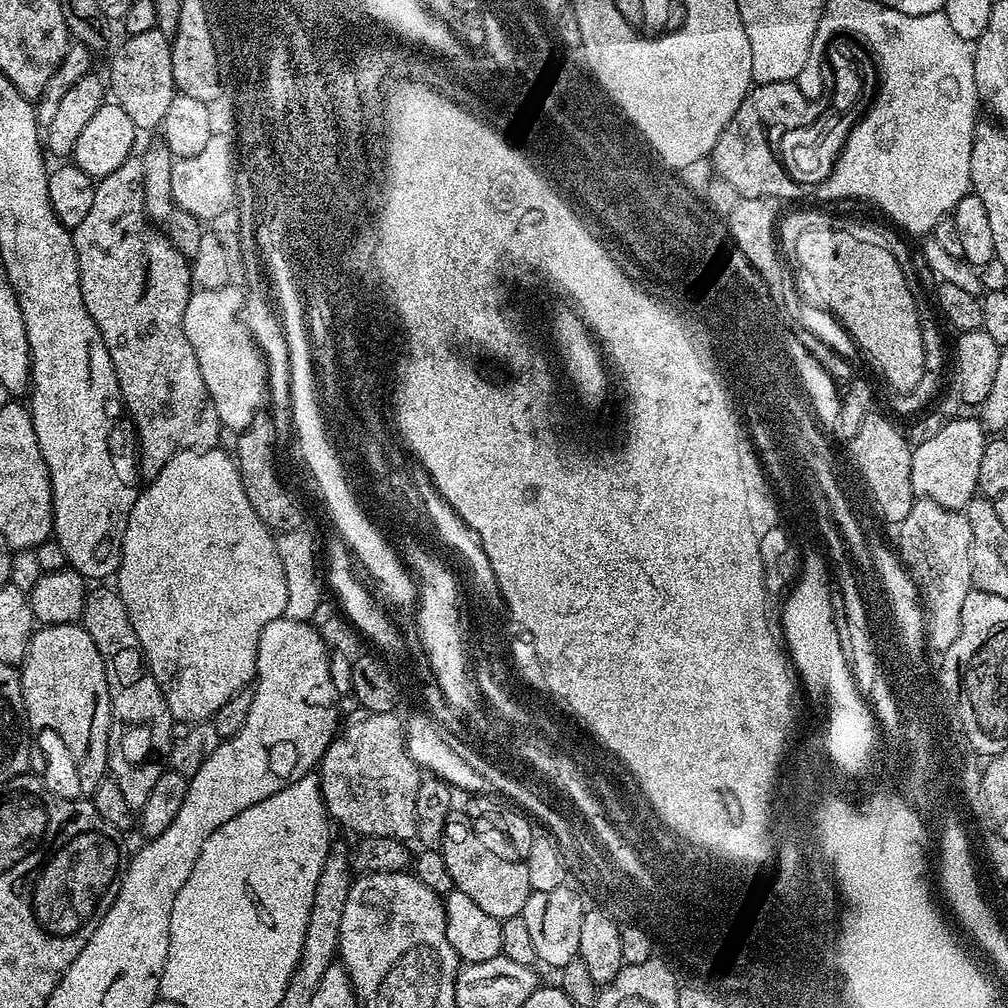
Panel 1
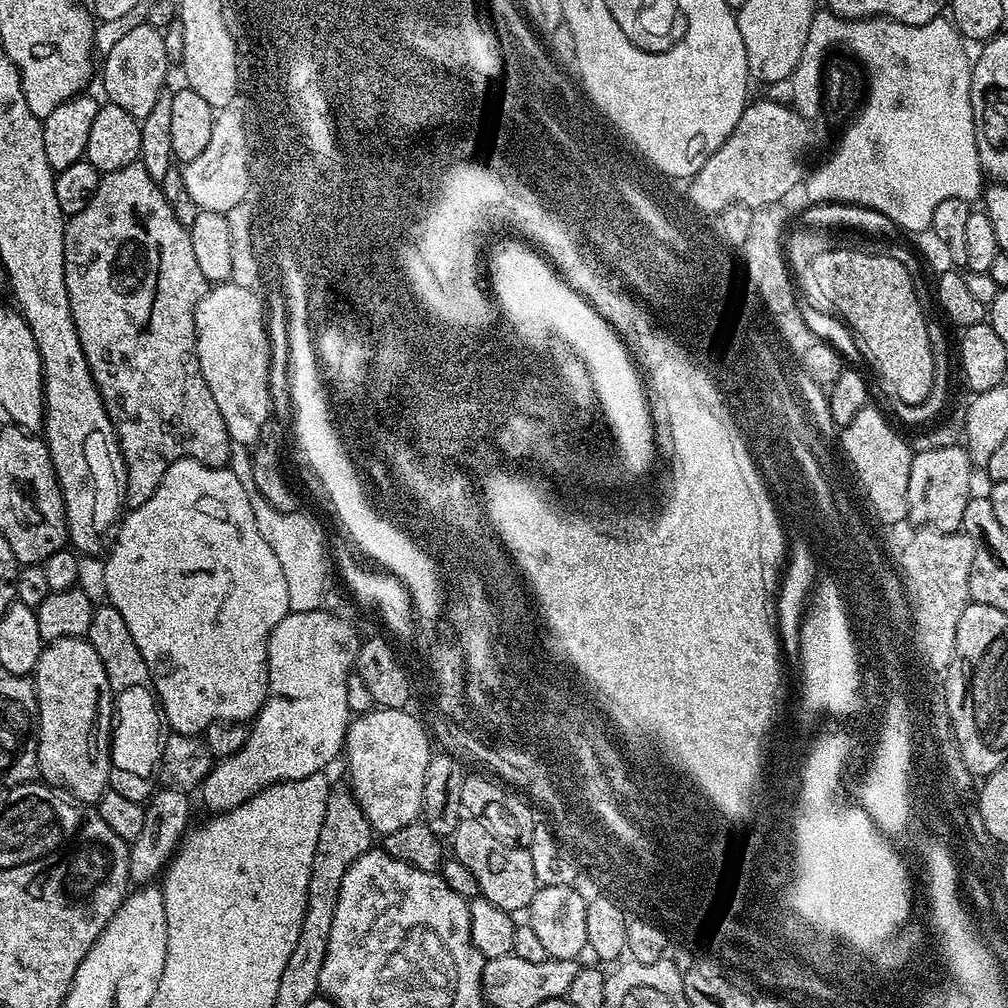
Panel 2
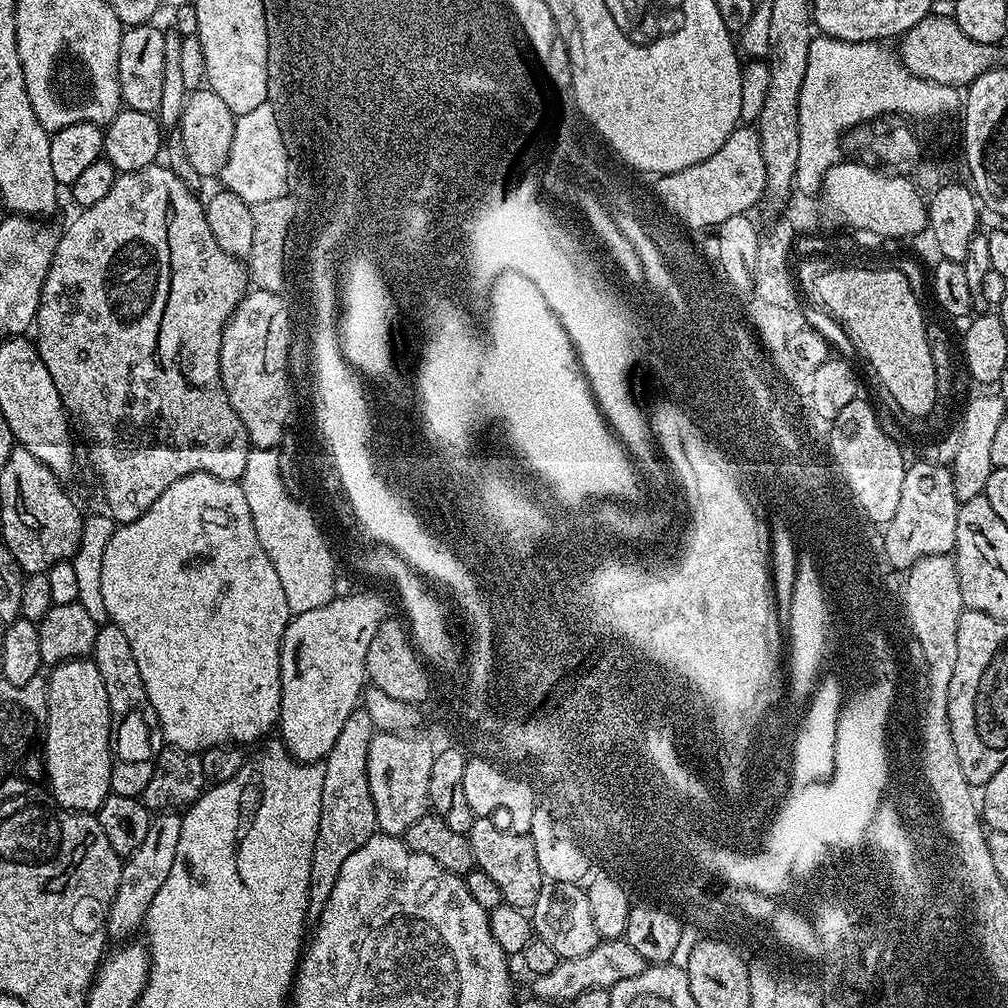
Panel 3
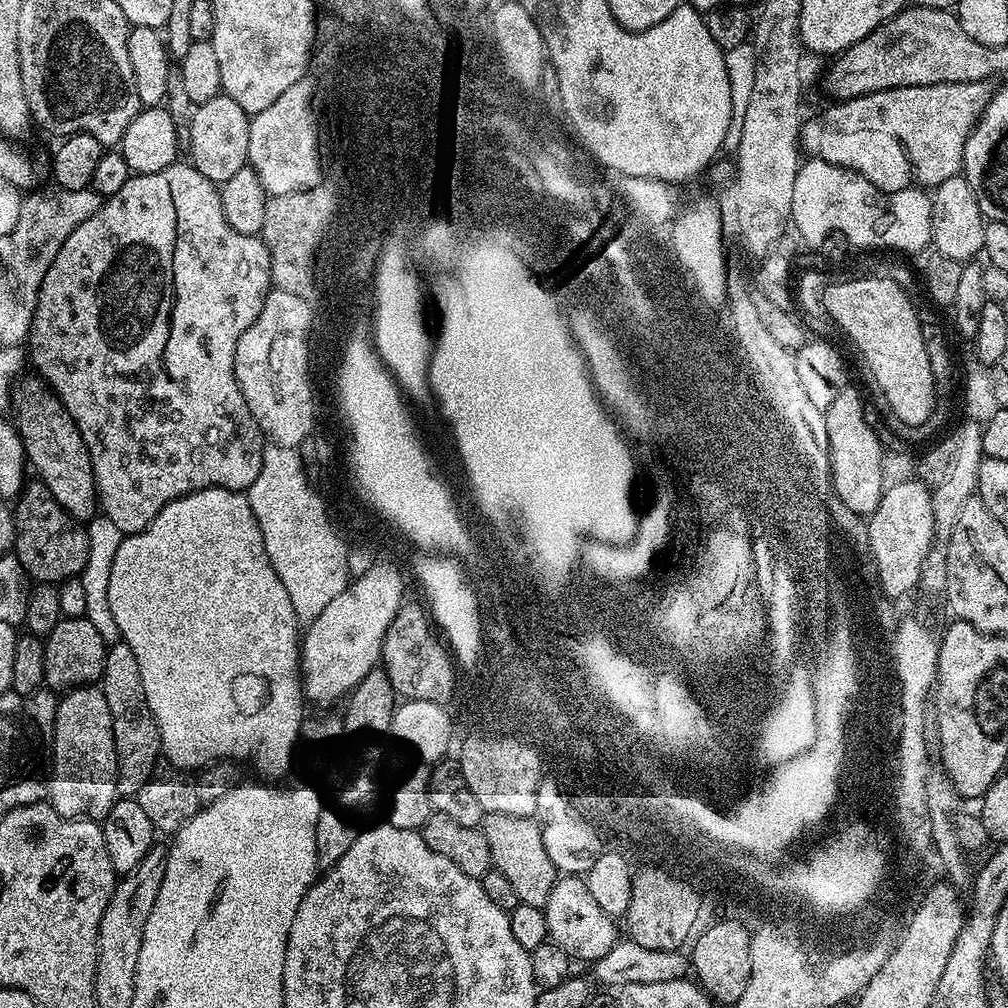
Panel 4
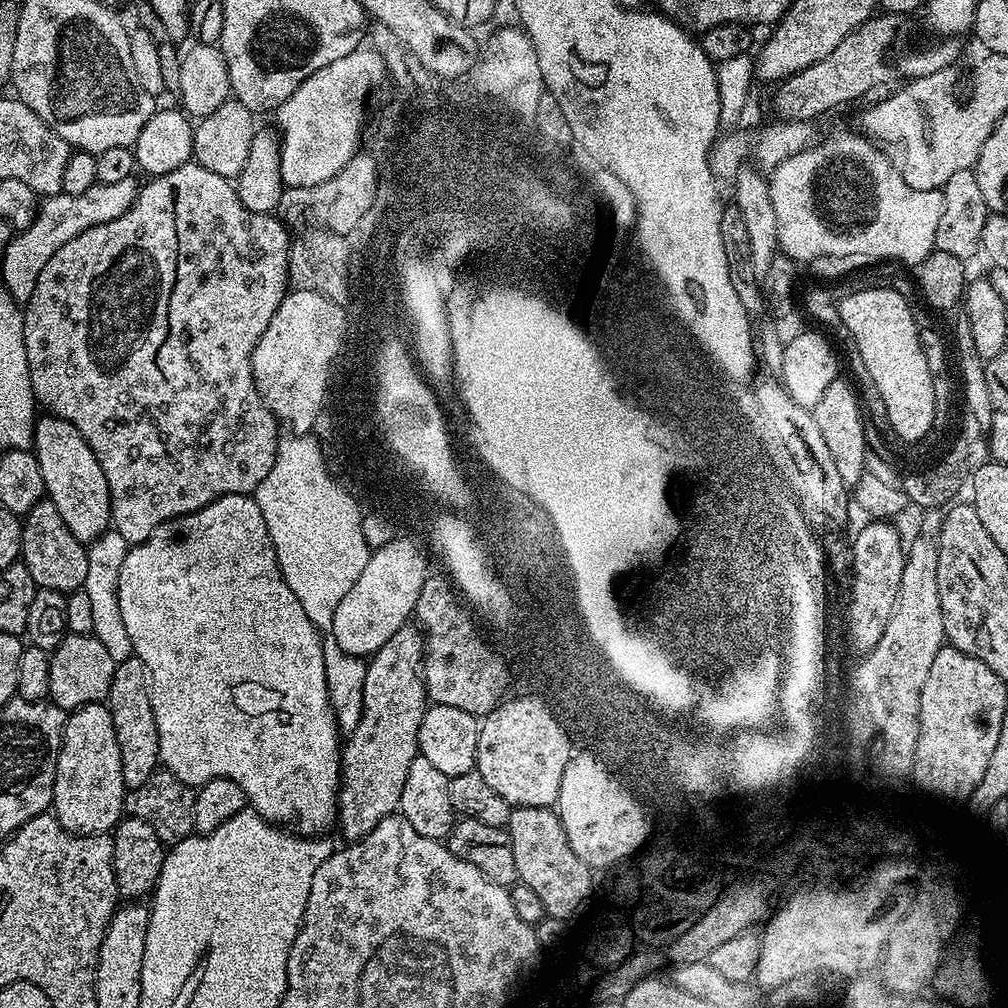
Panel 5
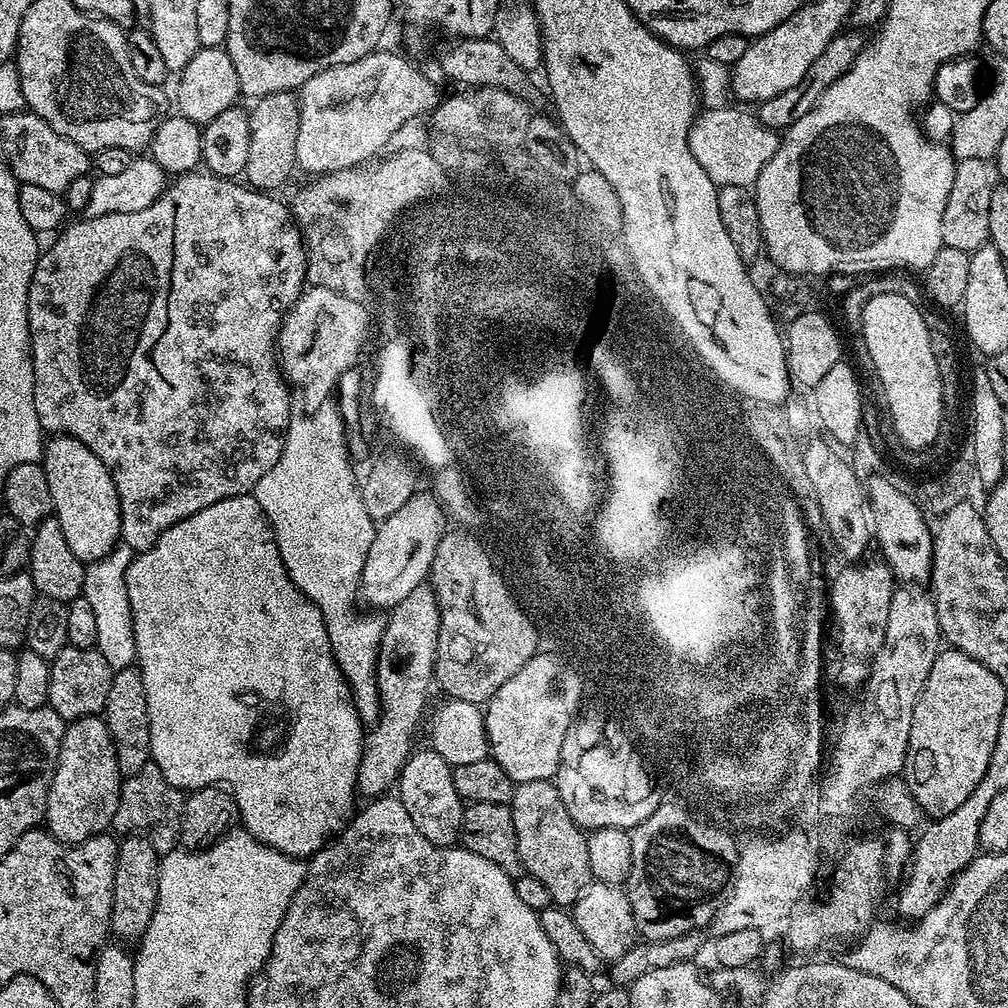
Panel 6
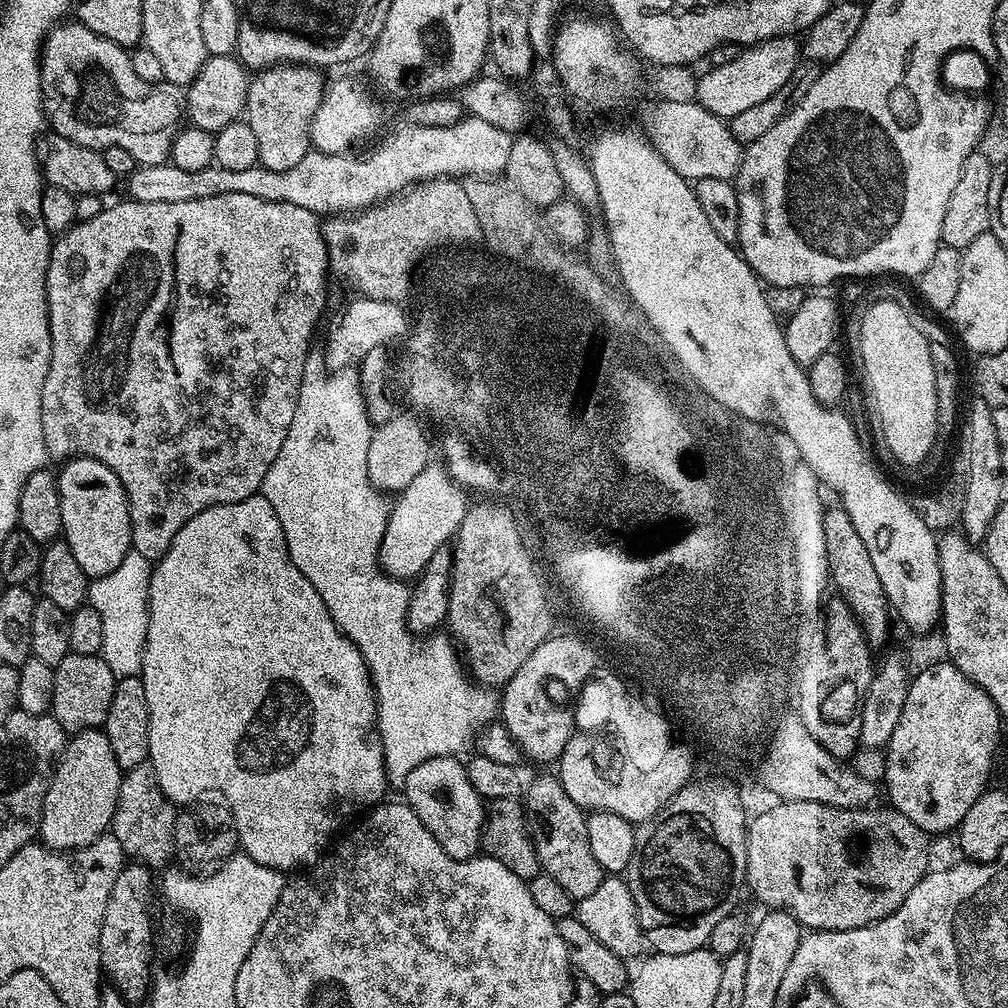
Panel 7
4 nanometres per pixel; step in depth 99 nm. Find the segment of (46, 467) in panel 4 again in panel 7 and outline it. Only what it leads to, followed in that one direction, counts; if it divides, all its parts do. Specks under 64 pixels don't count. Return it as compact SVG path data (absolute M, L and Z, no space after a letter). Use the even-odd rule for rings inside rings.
M74 456L59 465L56 481L62 502L62 538L70 546L78 566L90 578L110 574L132 548L128 499L118 474L94 458Z

